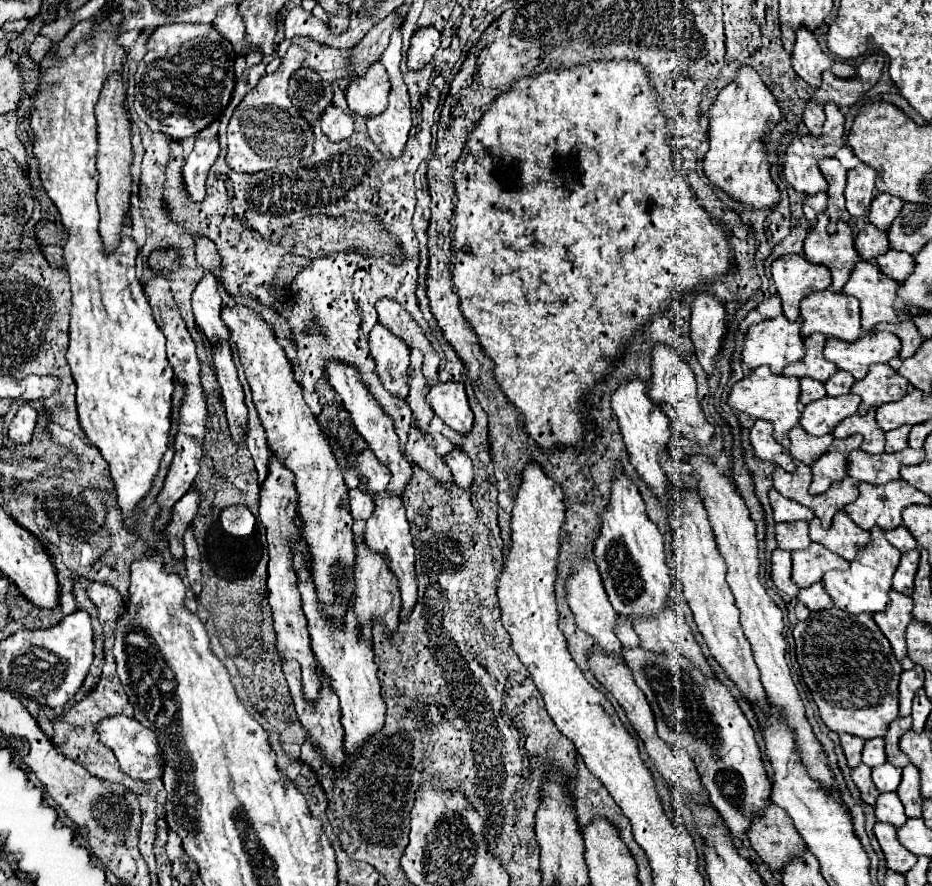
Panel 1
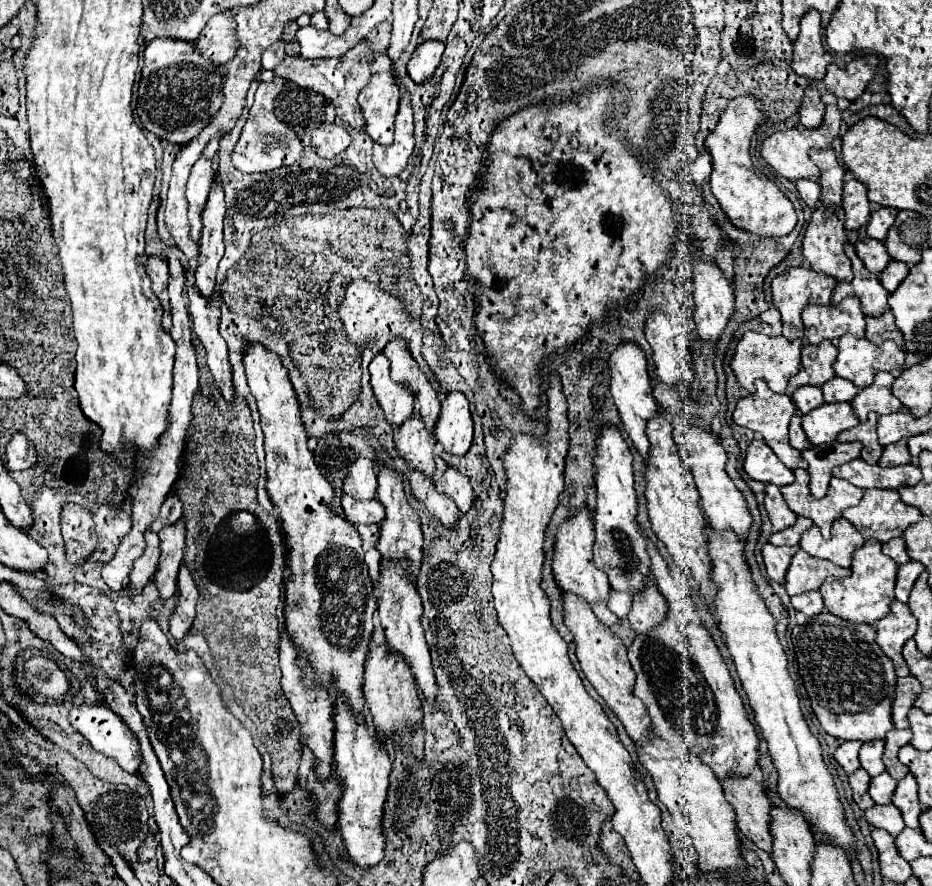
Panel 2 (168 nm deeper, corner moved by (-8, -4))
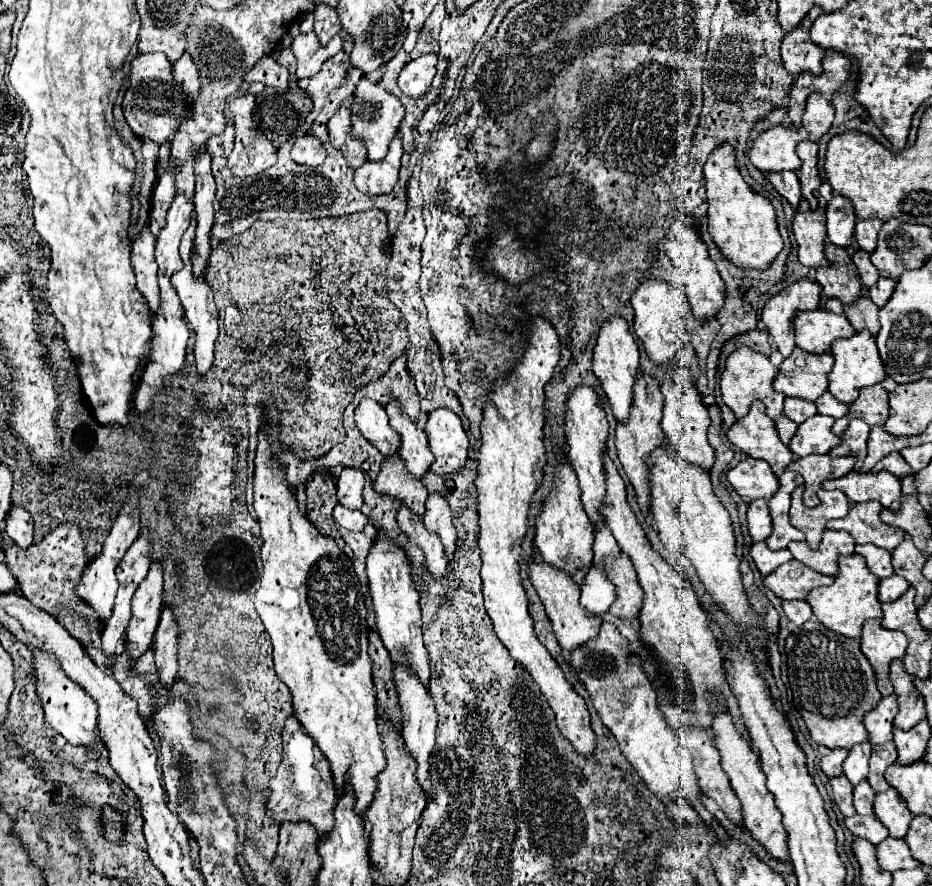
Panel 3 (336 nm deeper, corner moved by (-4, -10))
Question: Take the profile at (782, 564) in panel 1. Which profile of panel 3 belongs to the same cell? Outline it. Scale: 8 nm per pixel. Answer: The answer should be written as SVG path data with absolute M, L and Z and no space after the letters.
M755 542L751 546L751 552L749 554L755 560L755 564L757 564L757 568L759 568L759 572L761 572L763 578L769 576L773 570L777 570L781 564L793 560L793 556L791 556L791 552L787 548L773 552L773 550L767 548L765 542Z

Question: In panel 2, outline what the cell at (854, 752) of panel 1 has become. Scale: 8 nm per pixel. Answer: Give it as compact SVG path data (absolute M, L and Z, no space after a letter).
M841 742L839 748L833 754L835 762L847 774L851 774L851 772L855 772L859 768L859 748L861 748L861 742Z

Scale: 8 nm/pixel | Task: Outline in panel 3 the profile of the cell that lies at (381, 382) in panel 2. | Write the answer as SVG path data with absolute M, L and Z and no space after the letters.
M365 398L361 400L357 412L355 412L355 422L361 434L375 444L385 456L395 454L401 446L401 436L397 436L397 430L389 424L389 416L385 412L385 406L379 404L377 400Z

